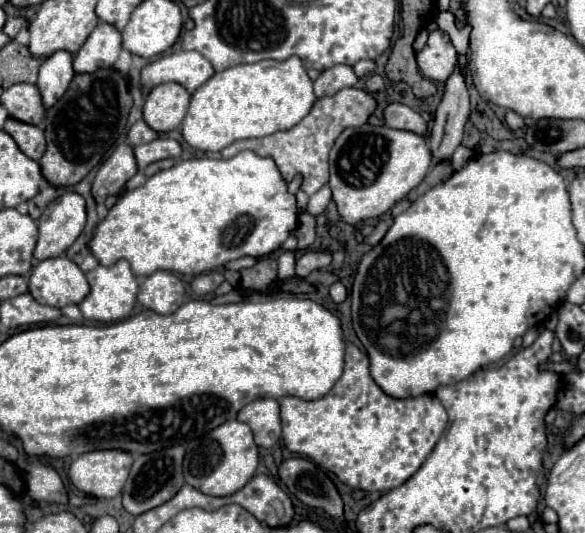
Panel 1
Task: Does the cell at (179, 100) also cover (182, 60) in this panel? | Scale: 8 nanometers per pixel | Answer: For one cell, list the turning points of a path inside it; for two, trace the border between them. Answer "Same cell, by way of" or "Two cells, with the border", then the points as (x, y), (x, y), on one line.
Two cells, with the border (144, 96), (149, 94), (157, 85), (163, 83), (179, 83), (190, 94)

